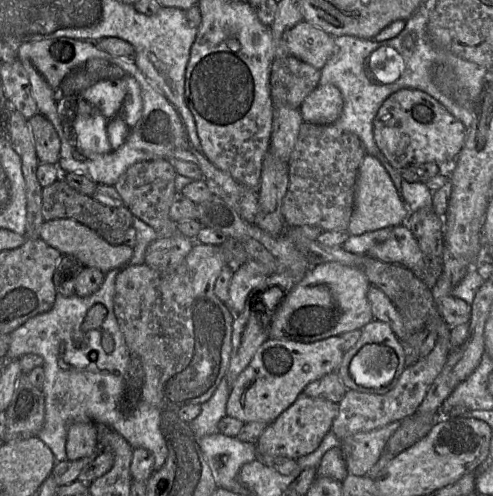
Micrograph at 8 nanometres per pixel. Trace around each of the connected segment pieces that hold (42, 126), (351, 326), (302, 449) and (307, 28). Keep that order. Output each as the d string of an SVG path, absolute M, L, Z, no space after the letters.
M40 113L35 114L28 123L34 138L36 155L41 164L57 164L61 140L51 121Z
M330 262L311 267L274 311L269 339L311 343L361 330L374 319L367 292L371 286L358 267Z
M303 393L274 422L269 424L256 443L256 458L259 455L281 456L297 460L314 452L329 433L338 413L338 404L311 398Z
M305 21L297 23L283 36L288 55L321 70L334 50L334 37Z

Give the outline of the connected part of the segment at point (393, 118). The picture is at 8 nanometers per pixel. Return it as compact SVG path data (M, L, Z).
M401 89L391 94L373 121L374 140L387 161L397 170L410 165L435 162L450 166L464 144L467 128L447 108L417 89Z

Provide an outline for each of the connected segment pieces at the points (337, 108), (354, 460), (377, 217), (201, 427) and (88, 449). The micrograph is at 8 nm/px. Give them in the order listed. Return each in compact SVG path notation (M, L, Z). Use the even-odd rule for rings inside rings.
M318 85L299 107L303 122L317 125L333 124L343 110L340 90L332 85Z
M401 421L391 422L383 427L358 432L344 438L340 448L346 463L348 474L367 475L385 450L387 441L399 428Z
M366 154L359 167L355 184L354 208L348 226L350 235L362 235L405 224L410 213L384 166L378 159Z
M225 376L212 397L201 405L199 416L188 423L192 432L195 432L194 436L197 436L197 439L219 433L218 423L226 416L226 404L229 394L230 387Z
M94 421L74 422L67 430L66 455L68 460L91 456L98 448L97 424Z

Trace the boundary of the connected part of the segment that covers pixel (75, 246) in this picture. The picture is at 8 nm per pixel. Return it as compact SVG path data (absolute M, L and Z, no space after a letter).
M61 218L44 222L40 228L39 239L58 250L62 255L75 257L83 267L96 268L103 273L123 265L133 255L132 247L123 243L109 244L94 230L73 219Z

